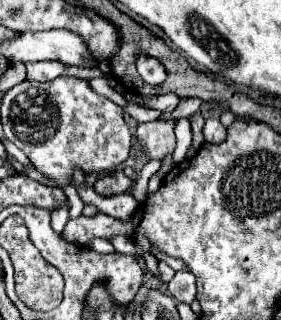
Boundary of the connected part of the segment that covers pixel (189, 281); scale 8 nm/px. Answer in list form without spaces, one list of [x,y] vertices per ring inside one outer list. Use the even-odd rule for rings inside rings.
[[[175,272],[175,276],[169,282],[169,294],[177,302],[191,304],[195,300],[195,276],[191,272]]]

